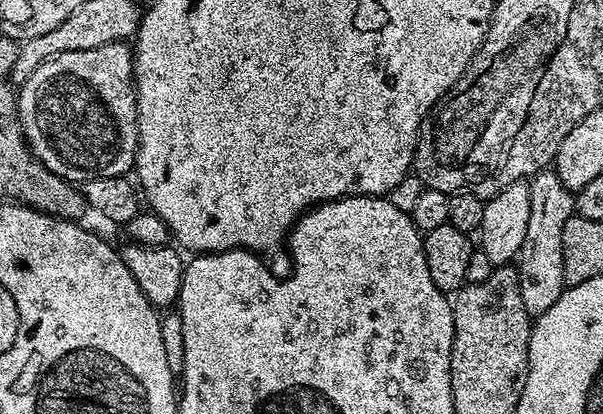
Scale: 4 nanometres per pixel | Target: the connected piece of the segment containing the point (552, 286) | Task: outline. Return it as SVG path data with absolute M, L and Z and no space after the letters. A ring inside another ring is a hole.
M551 168L540 170L530 179L529 185L529 228L525 228L525 244L519 250L517 269L521 304L525 304L525 312L530 314L532 319L536 319L549 312L553 304L557 304L565 289L565 260L561 248L561 232L565 232L565 224L575 214L575 200L573 191L561 184L561 180Z

